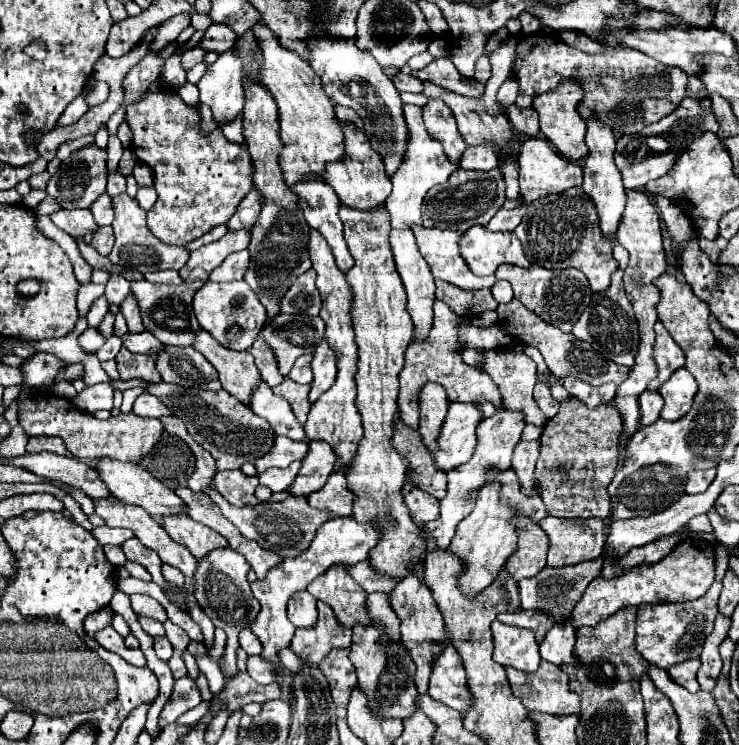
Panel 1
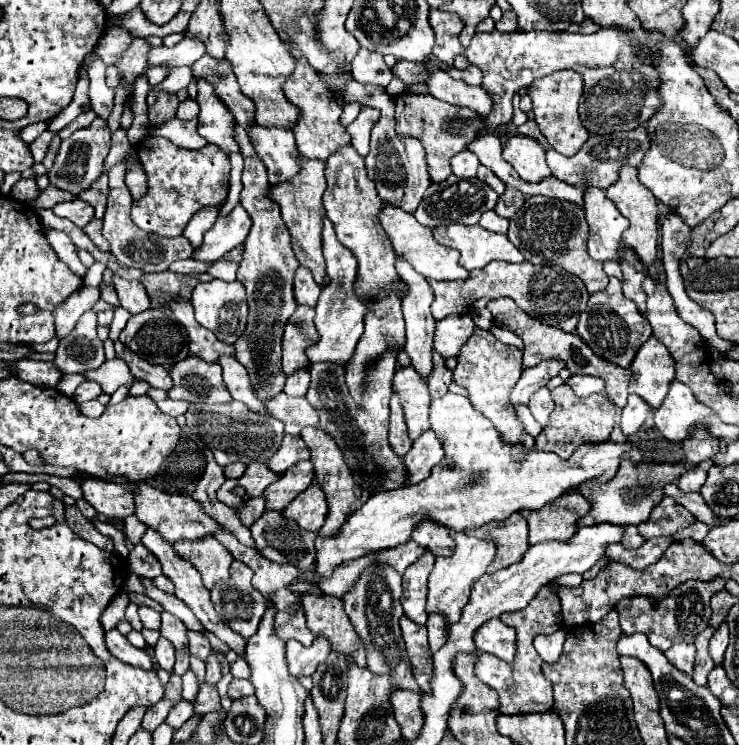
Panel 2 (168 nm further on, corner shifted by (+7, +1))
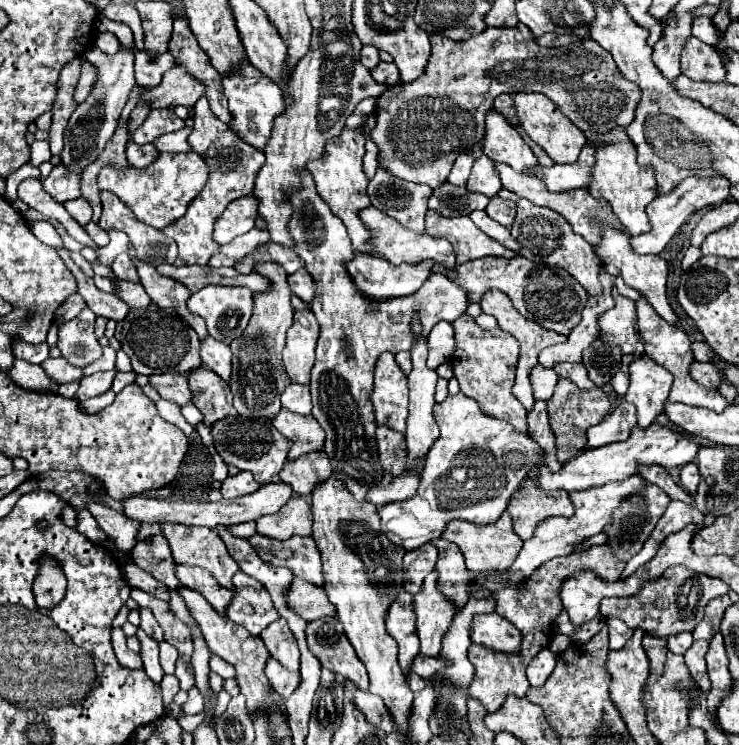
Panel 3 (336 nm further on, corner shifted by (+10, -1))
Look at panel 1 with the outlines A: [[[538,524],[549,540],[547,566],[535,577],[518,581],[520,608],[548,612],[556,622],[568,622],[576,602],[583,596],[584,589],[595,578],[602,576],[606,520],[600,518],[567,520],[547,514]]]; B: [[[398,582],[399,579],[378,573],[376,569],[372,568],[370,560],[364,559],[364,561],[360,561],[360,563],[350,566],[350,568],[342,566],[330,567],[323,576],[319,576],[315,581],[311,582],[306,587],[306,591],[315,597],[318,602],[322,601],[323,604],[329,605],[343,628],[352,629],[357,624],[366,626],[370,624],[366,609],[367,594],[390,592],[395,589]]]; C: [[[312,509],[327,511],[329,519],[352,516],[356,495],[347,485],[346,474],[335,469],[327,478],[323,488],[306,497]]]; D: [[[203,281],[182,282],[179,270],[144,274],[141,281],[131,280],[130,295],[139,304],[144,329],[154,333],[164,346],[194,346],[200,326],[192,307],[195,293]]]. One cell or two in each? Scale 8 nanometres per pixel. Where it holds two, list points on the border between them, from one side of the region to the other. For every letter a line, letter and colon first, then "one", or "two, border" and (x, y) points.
A: two, border (601, 556), (579, 561), (576, 564), (565, 564), (561, 567), (547, 566)
B: two, border (349, 568), (347, 570), (349, 575), (367, 593)
C: one
D: two, border (144, 278), (152, 283), (178, 284), (181, 281)

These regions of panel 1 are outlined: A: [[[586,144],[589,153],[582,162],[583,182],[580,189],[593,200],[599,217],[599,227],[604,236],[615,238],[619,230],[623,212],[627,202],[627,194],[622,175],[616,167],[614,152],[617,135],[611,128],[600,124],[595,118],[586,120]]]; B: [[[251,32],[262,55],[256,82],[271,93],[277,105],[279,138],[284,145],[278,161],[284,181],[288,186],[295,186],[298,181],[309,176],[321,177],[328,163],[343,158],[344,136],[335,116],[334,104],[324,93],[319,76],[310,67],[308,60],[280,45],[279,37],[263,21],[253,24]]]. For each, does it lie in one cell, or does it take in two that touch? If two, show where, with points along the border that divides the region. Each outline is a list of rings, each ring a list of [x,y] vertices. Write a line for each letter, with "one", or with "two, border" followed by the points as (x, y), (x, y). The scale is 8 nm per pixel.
A: one
B: one

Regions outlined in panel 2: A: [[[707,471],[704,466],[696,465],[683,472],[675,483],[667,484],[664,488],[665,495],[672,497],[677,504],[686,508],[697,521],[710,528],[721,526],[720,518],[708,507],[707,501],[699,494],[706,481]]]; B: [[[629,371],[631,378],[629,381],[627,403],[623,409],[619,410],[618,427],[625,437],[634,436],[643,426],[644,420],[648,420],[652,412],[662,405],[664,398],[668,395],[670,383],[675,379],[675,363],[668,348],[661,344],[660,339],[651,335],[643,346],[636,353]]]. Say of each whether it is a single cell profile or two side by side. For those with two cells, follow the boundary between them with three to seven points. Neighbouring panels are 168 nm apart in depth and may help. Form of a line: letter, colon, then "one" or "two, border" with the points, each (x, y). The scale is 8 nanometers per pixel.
A: two, border (676, 482), (677, 487), (681, 491), (698, 492)
B: two, border (629, 394), (636, 393), (639, 395), (652, 411)

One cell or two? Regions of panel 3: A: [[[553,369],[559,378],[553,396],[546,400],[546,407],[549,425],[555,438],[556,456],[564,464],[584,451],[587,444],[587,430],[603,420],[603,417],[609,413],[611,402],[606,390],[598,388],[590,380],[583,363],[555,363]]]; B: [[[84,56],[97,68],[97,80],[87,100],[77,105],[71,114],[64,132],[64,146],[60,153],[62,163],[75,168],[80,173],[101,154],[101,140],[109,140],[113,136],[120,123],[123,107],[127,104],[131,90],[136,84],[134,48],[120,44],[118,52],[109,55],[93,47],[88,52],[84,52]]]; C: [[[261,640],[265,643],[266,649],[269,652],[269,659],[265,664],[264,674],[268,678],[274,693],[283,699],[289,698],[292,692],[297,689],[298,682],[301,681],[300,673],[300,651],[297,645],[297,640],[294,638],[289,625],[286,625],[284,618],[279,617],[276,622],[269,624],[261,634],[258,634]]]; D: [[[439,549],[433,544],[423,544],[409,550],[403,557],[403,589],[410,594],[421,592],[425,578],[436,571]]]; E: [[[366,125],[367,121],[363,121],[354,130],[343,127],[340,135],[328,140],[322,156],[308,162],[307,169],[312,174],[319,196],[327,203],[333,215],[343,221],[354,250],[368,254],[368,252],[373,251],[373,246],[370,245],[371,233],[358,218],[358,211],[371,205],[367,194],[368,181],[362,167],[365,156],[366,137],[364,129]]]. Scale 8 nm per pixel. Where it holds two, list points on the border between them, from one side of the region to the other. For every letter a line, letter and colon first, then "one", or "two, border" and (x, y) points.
A: two, border (559, 377), (568, 377), (582, 389), (588, 389), (596, 385)
B: one
C: two, border (270, 657), (274, 657), (283, 667), (297, 671)
D: one
E: one

